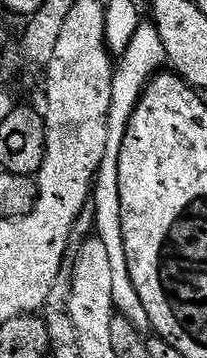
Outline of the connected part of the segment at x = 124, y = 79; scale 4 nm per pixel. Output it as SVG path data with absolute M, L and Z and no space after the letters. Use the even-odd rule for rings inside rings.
M144 21L132 36L128 49L120 56L120 62L114 69L112 83L112 105L108 109L108 144L104 151L104 161L95 179L92 198L96 203L95 234L107 246L108 259L111 262L113 301L119 314L132 321L141 332L150 328L148 313L141 304L135 286L132 285L131 274L128 273L127 253L123 241L123 217L119 197L120 145L124 141L124 133L128 129L128 121L151 79L167 66L166 50L160 41L160 33L153 22Z

